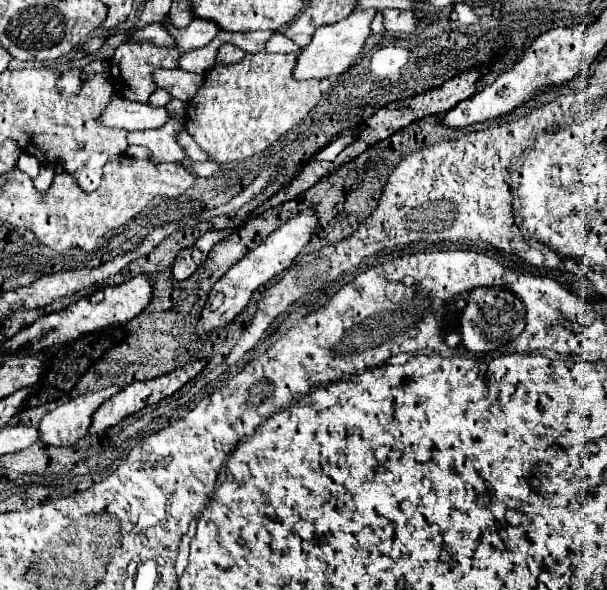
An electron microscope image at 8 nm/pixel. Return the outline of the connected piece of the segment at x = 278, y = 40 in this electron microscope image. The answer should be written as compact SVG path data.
M275 33L273 39L267 41L267 51L271 51L271 53L295 53L295 55L299 55L303 49L297 43L293 43L287 35Z

